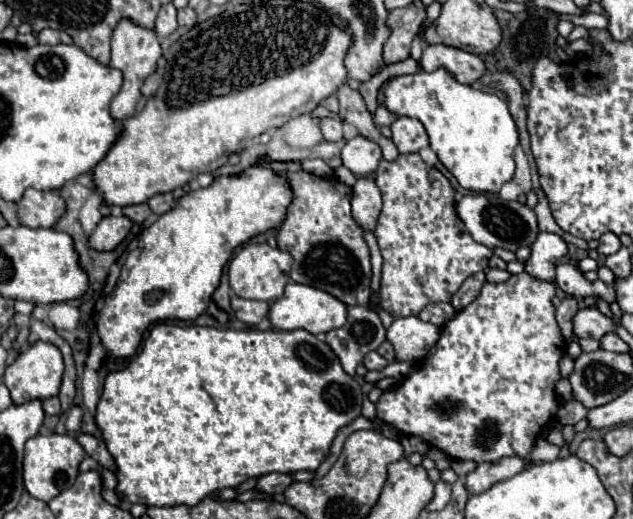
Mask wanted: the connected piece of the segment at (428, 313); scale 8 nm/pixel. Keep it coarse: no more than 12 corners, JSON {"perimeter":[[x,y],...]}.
{"perimeter":[[430,303],[418,319],[444,327],[456,309],[450,303]]}

